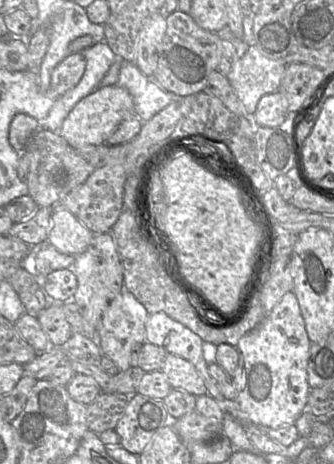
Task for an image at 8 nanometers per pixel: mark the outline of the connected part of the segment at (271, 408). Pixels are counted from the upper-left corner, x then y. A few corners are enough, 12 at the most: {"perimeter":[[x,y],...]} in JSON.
{"perimeter":[[289,291],[235,346],[236,401],[257,425],[306,410],[310,345]]}

